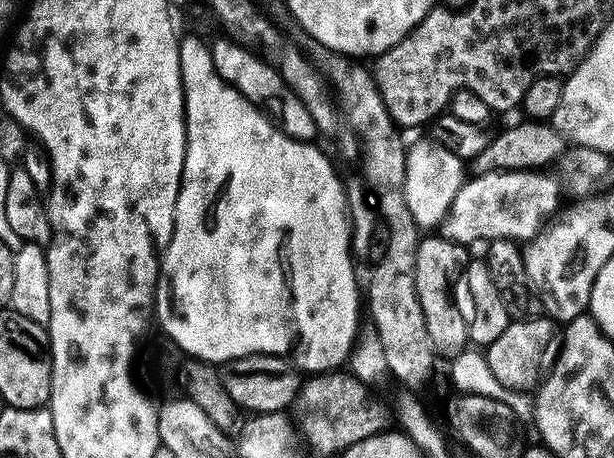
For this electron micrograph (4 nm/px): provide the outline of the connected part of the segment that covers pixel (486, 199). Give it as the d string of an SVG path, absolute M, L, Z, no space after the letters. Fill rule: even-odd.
M538 170L490 171L468 178L457 193L450 215L442 224L442 234L464 245L478 239L534 240L559 207L560 180L554 174L547 174L551 173Z

